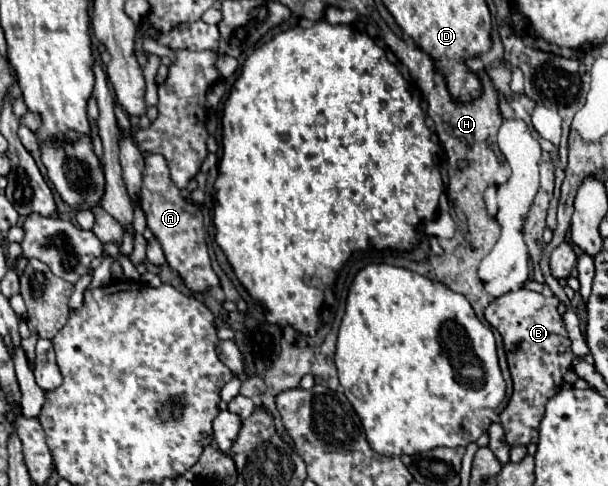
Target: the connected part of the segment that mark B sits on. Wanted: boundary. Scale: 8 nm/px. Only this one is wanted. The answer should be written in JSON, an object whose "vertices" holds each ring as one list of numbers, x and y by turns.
{"vertices":[[522,288,494,298,484,312,486,320,502,334,514,382,514,396,500,414,506,442,510,446,538,442,538,426,544,416,544,406,560,390,560,384,564,382,562,378,574,360,558,304,560,300,556,296,544,296]]}

